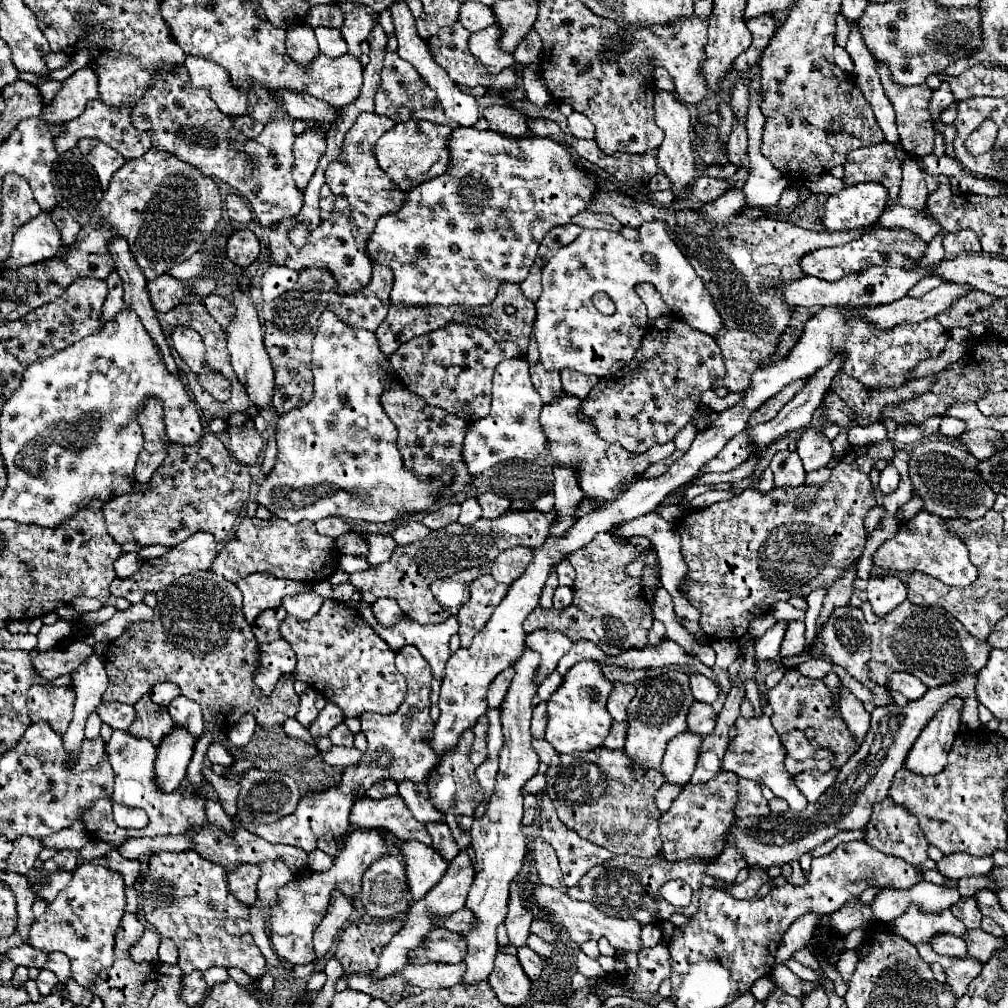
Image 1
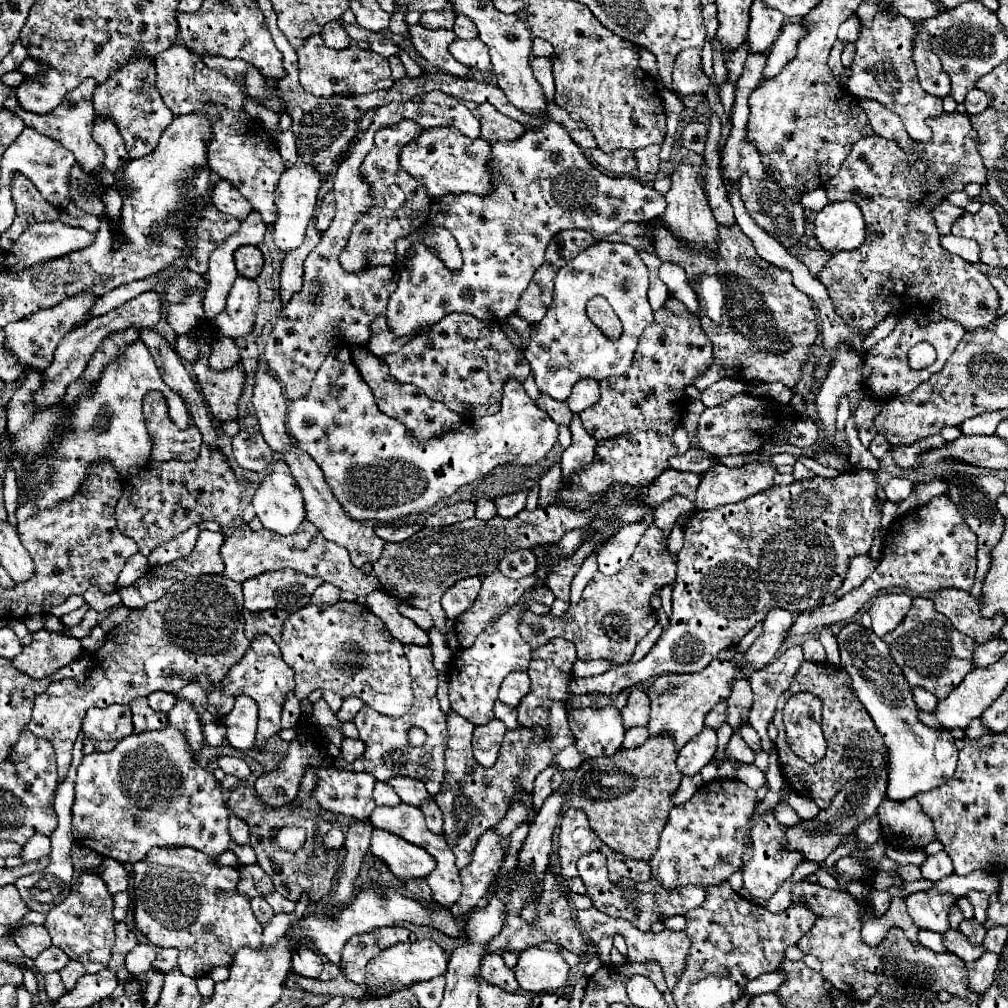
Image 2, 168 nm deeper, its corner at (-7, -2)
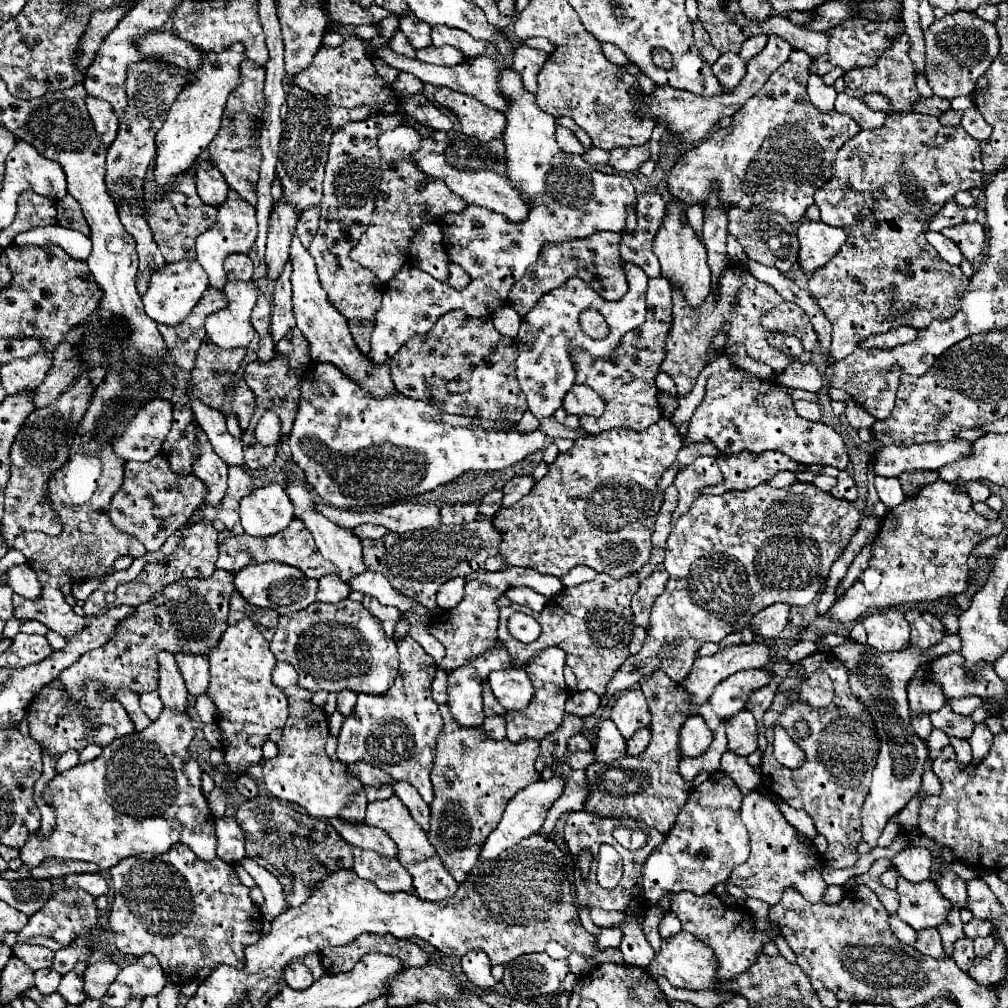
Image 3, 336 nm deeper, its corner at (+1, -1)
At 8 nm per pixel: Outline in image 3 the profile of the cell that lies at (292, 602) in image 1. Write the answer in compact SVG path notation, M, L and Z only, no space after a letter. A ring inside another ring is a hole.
M324 575L318 579L318 593L316 593L316 601L324 601L324 603L338 603L342 599L346 599L350 593L350 587L344 585L344 581L340 581L338 575Z

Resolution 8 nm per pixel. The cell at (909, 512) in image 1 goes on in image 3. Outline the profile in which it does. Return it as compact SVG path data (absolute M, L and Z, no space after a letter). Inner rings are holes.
M972 481L972 483L960 483L958 485L958 491L960 493L966 493L972 501L986 501L990 497L990 491L986 485L978 483L978 481Z

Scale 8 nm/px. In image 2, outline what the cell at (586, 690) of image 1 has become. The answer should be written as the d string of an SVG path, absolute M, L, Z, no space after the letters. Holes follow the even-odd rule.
M584 708L568 712L578 750L586 756L612 756L622 748L624 726L616 708Z

